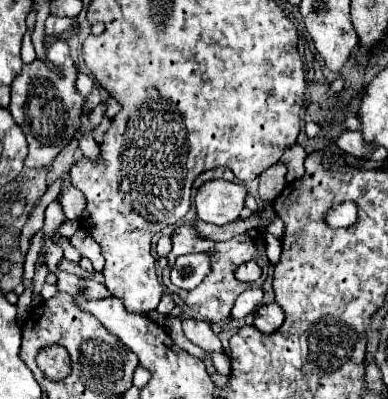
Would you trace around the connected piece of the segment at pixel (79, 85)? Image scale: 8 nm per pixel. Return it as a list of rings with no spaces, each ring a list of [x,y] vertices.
[[[78,73],[78,79],[76,79],[76,89],[78,89],[78,93],[80,93],[82,97],[84,97],[84,95],[88,95],[94,87],[96,87],[96,85],[94,85],[94,81],[92,81],[88,75]]]

